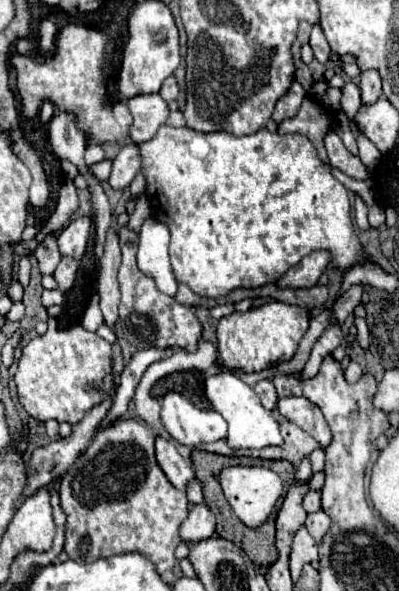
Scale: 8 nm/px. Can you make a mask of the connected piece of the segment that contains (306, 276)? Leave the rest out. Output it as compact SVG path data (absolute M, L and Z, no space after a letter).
M319 249L301 259L299 265L291 267L279 281L279 287L313 287L317 285L321 273L331 263L331 253L327 249Z

